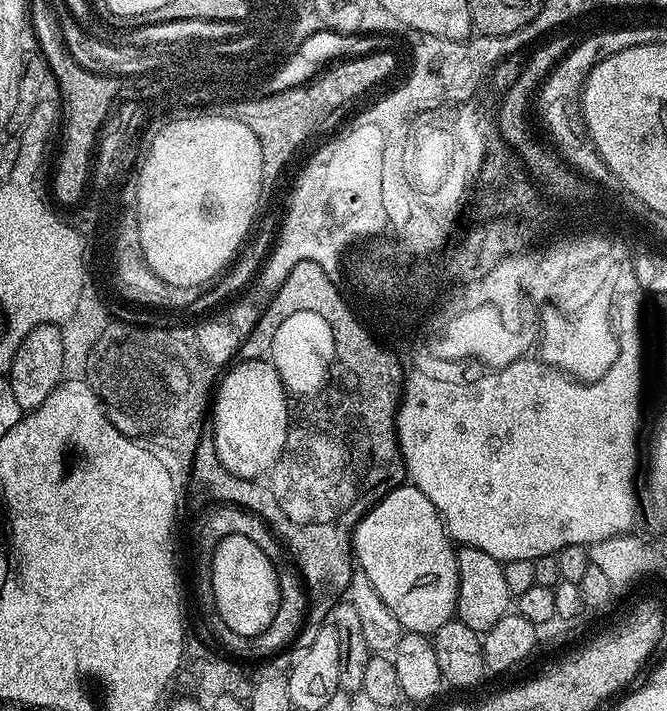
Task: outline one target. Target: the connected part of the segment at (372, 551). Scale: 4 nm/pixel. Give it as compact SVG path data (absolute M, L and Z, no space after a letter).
M411 486L398 487L368 509L356 526L354 552L358 557L359 571L366 574L378 597L390 608L390 614L394 614L404 630L435 634L446 621L453 619L458 598L458 566L453 555L454 544L434 502L430 502L422 490Z

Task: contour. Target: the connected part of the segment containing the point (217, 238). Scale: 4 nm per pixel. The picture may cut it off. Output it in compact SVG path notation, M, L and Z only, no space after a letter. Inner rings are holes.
M192 120L167 127L163 131L163 135L159 135L159 139L156 140L151 150L152 155L148 157L147 167L144 169L142 187L142 210L145 211L142 250L145 251L146 262L153 274L170 286L198 287L200 284L211 285L233 263L231 260L235 258L236 251L243 246L244 239L247 238L248 231L251 230L252 223L256 220L256 211L260 208L260 195L265 195L266 192L263 186L260 152L256 140L253 139L252 135L248 135L247 128L232 123L231 120Z

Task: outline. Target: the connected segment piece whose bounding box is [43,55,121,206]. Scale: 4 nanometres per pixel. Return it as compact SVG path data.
M75 55L70 57L70 76L64 76L66 60L64 56L50 56L43 58L49 70L57 80L60 91L60 106L62 115L62 132L64 128L64 141L60 144L60 157L56 160L56 173L50 178L50 192L60 204L76 206L85 198L84 172L88 172L88 148L92 148L92 137L95 136L96 125L104 120L104 108L108 108L108 100L116 96L116 84L121 77L105 75L103 72L92 72L79 64Z

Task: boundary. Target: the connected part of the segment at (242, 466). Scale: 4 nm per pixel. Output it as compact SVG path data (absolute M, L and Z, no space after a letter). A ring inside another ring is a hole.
M266 358L237 361L228 371L217 383L210 414L215 453L222 466L235 477L246 480L267 477L285 448L291 421L284 380Z

